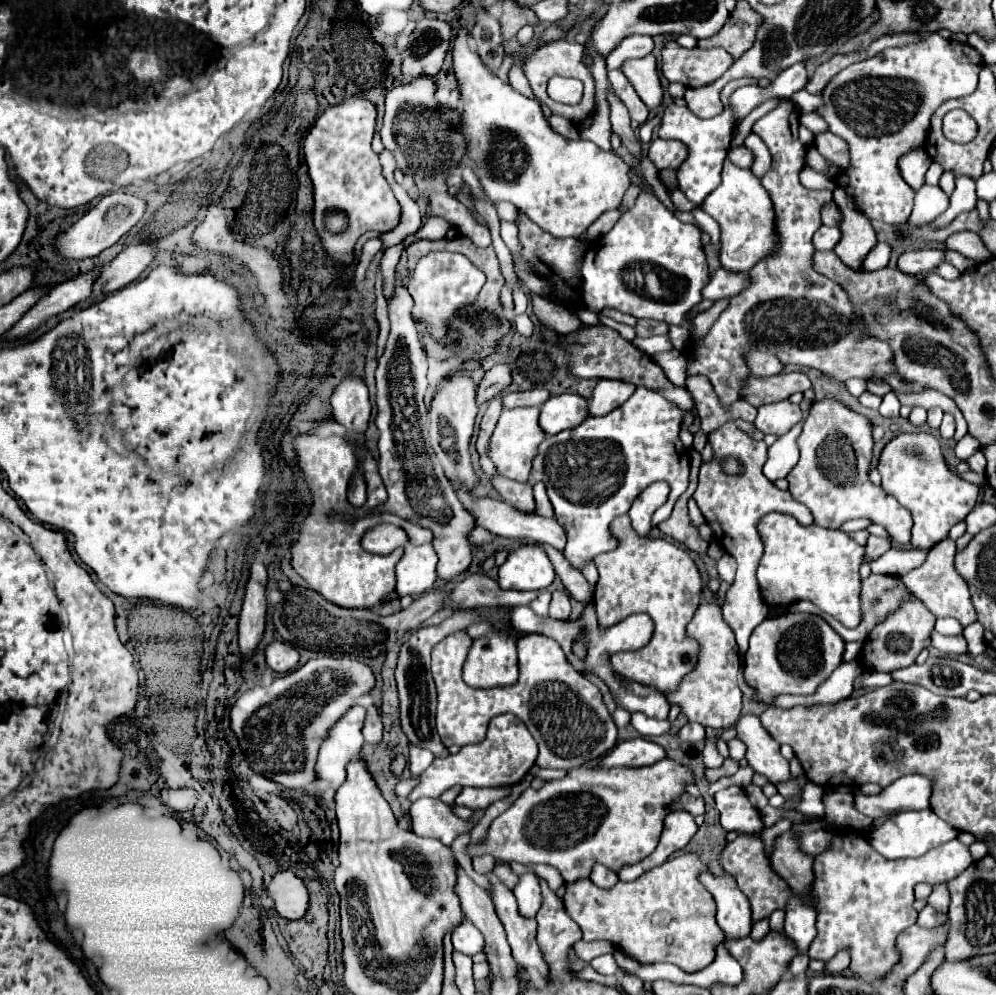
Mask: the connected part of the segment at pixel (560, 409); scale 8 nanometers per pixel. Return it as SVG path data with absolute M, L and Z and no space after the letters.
M576 394L550 396L540 408L540 426L546 434L578 426L586 418L586 400Z

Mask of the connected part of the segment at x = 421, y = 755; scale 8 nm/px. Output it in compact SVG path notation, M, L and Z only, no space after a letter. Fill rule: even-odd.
M410 746L410 756L408 756L408 770L412 776L420 776L428 766L430 762L434 760L432 752L426 752L424 748L414 748Z

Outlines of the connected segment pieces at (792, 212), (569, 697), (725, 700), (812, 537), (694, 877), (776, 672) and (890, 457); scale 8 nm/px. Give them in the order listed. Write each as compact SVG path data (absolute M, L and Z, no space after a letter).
M782 100L778 108L762 116L754 126L752 132L762 138L762 142L768 146L772 154L772 166L766 172L766 176L760 178L762 186L768 190L772 204L774 204L774 230L776 230L776 248L770 252L770 256L762 258L750 272L748 280L750 284L736 294L730 300L730 306L718 316L718 320L710 326L704 338L694 348L692 354L686 354L686 376L706 376L720 400L722 406L730 406L736 400L742 400L742 390L746 386L746 380L750 378L750 368L746 362L746 356L752 350L758 352L770 352L780 358L784 364L800 364L800 366L810 366L820 372L832 374L838 380L848 380L848 378L864 378L870 380L872 376L884 376L888 372L894 372L892 366L892 352L886 342L878 342L874 338L860 340L862 324L854 316L854 308L846 296L846 292L834 284L830 278L818 274L812 266L812 256L816 252L812 244L814 232L822 226L820 220L820 210L822 206L832 202L832 192L830 190L808 190L800 184L798 172L804 168L806 160L806 148L798 140L798 112L792 106L790 100Z
M458 630L458 632L454 632L454 634L446 636L442 642L438 642L438 644L434 646L434 650L432 650L432 678L434 678L434 682L436 682L436 690L438 690L436 730L438 730L438 734L440 734L440 738L442 738L442 742L444 742L444 746L446 746L446 748L448 748L448 746L452 746L452 744L466 746L466 744L482 742L482 740L484 740L484 734L486 734L486 728L488 728L490 718L492 718L492 716L496 716L496 714L506 714L506 712L516 714L516 716L518 716L518 718L520 718L520 720L528 726L530 734L532 734L532 736L534 736L534 740L538 742L540 754L538 754L536 764L538 764L540 768L560 768L560 770L572 770L572 768L576 768L576 766L590 764L590 762L598 760L600 756L604 756L606 752L610 752L610 750L616 746L616 742L618 742L618 730L616 730L616 724L612 722L612 716L608 714L608 710L606 710L606 706L604 706L604 702L602 702L602 694L600 694L600 690L598 690L598 688L596 688L590 680L586 680L586 676L582 676L580 672L576 672L576 670L568 664L566 656L564 656L564 652L562 652L562 648L560 648L560 644L558 644L556 640L552 640L552 638L542 634L529 634L521 637L520 640L518 640L518 644L516 644L516 646L518 646L518 660L520 660L520 678L518 678L518 682L516 682L516 684L512 684L512 686L496 686L496 688L488 688L488 690L472 688L472 686L468 686L468 684L462 680L462 666L464 666L464 660L466 660L466 656L468 656L470 646L472 646L472 638L466 634L466 630Z
M698 606L686 626L686 636L700 644L698 662L694 670L682 678L676 690L666 692L666 700L680 706L680 712L688 718L688 722L698 722L710 728L730 728L738 720L742 708L742 692L736 682L736 674L740 670L740 654L734 632L724 622L720 606Z
M768 514L758 524L764 543L758 566L758 583L762 596L772 606L782 606L798 600L812 600L830 616L836 616L844 626L854 628L860 620L860 564L864 548L840 530L828 530L816 524L802 526L790 516Z
M694 854L672 856L672 858L666 860L662 866L656 866L656 868L648 870L646 874L642 874L640 878L636 878L636 880L632 880L632 882L618 882L618 884L616 884L614 888L610 888L610 890L602 890L602 888L598 888L592 880L578 880L578 884L566 884L564 906L566 906L568 914L570 914L570 918L582 928L584 940L608 940L608 942L612 942L618 950L622 950L622 952L626 952L626 954L630 954L632 948L634 948L634 950L640 950L638 946L642 946L642 956L638 958L638 962L648 962L648 964L652 964L652 962L670 962L670 964L676 964L676 966L684 968L686 972L698 972L698 970L706 968L706 966L714 960L714 944L718 944L718 942L724 940L722 930L718 928L718 924L716 924L716 920L714 920L714 900L712 900L710 892L698 882L698 874L700 874L700 872L706 872L706 870L708 870L706 864L700 862L700 858L694 856Z
M786 612L768 616L750 636L750 646L744 654L744 678L756 688L758 702L770 702L778 694L808 696L842 662L842 652L844 640L816 614Z
M902 432L892 438L880 454L878 472L882 476L882 490L894 496L912 514L912 546L922 550L930 550L940 540L948 538L950 528L962 522L976 506L980 492L976 484L950 472L940 440L930 432Z

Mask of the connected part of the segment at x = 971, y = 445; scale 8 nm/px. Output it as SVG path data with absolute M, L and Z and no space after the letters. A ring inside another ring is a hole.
M966 434L962 440L958 440L958 444L956 444L956 456L958 458L962 458L962 460L968 460L974 452L978 452L980 450L980 442L974 438L974 436L970 436L970 434Z

